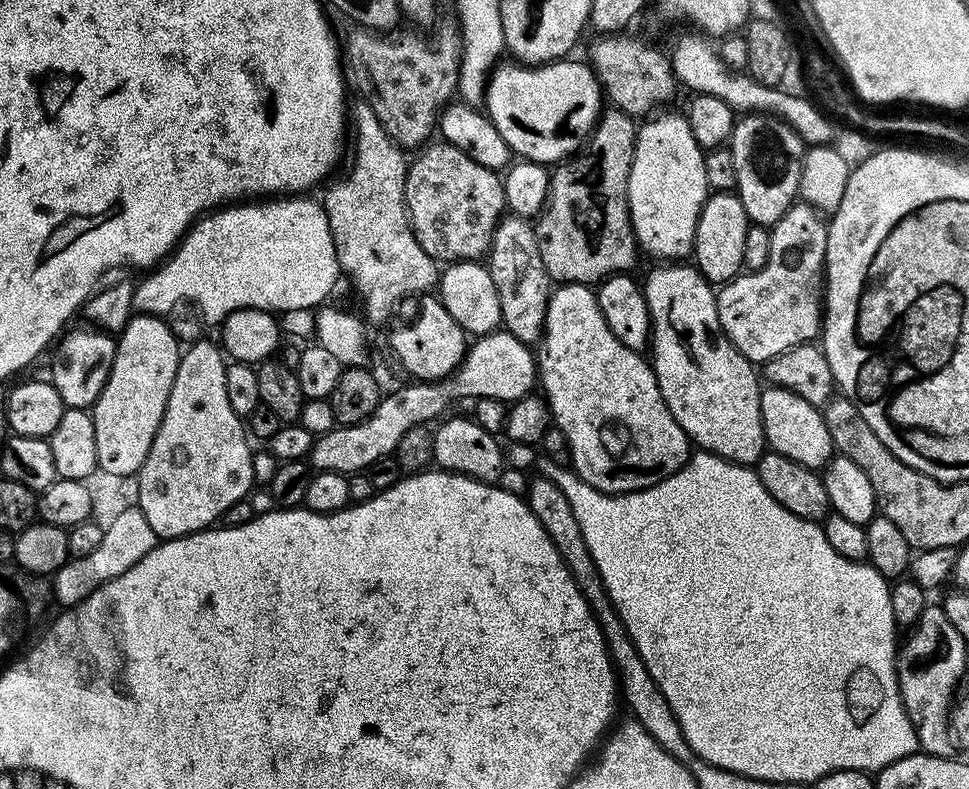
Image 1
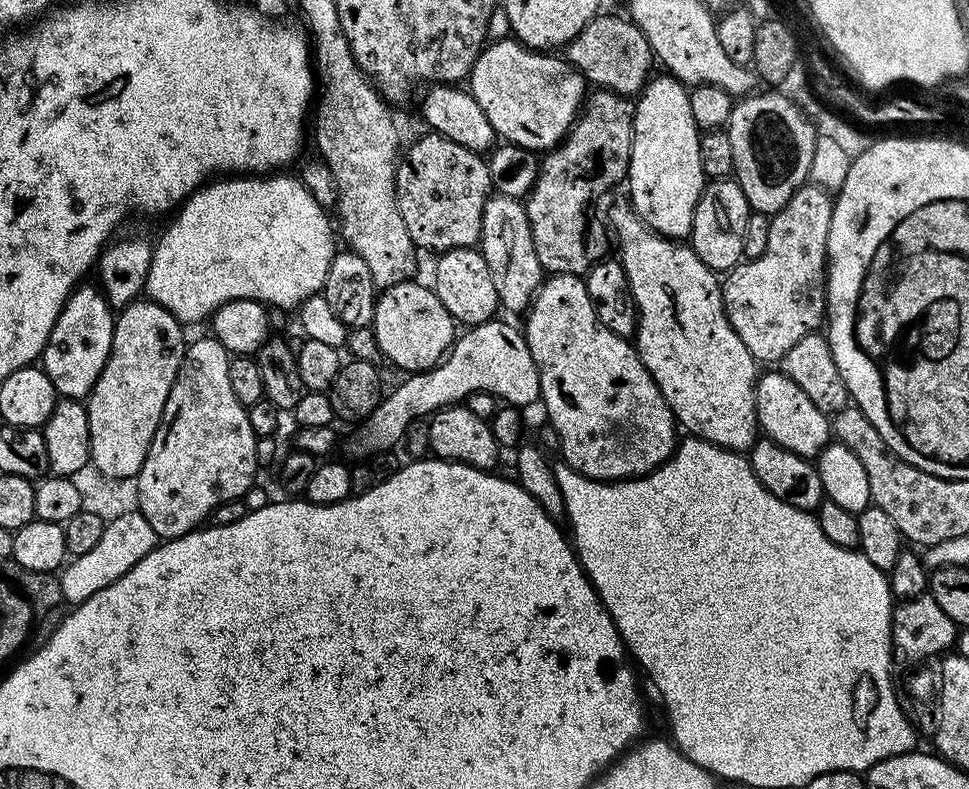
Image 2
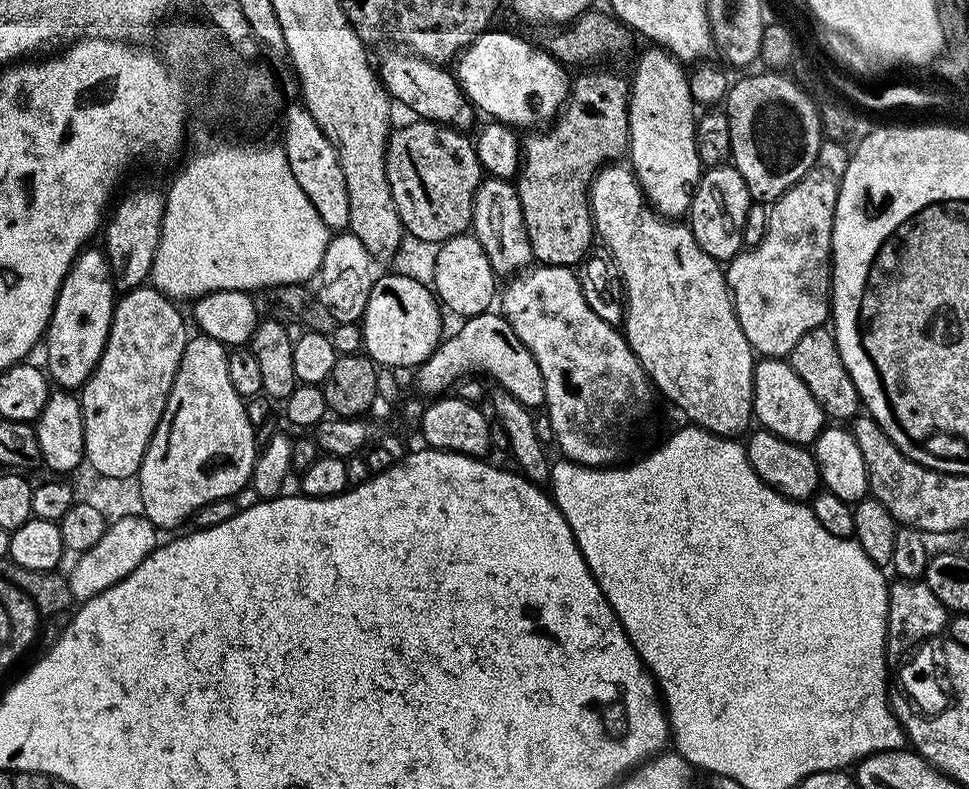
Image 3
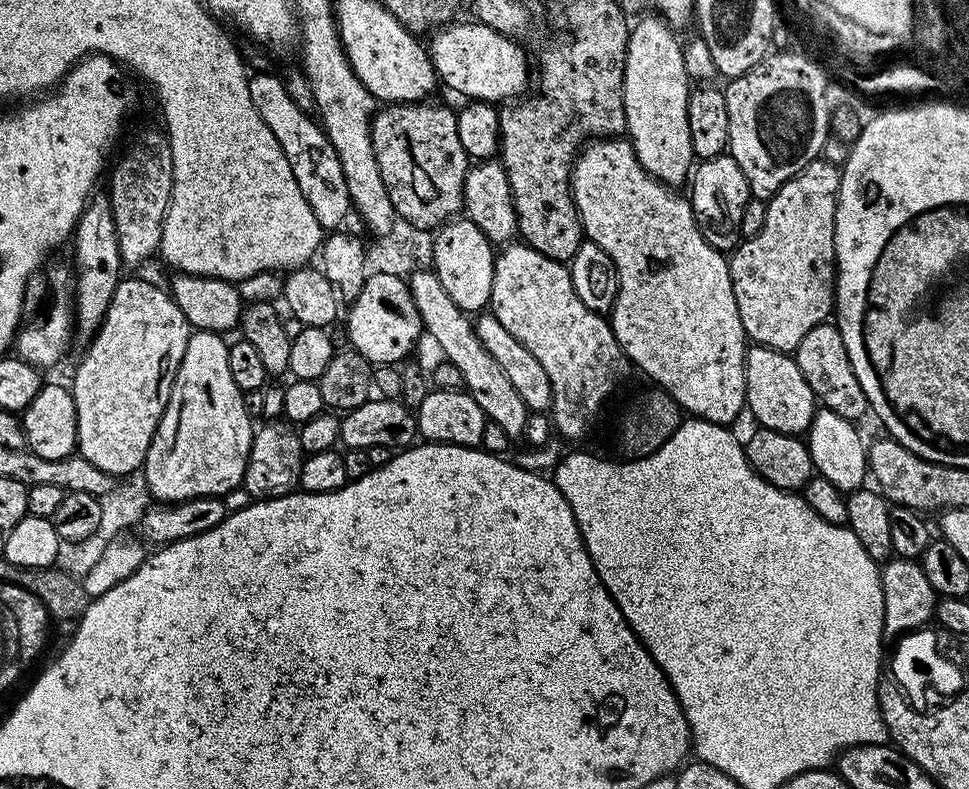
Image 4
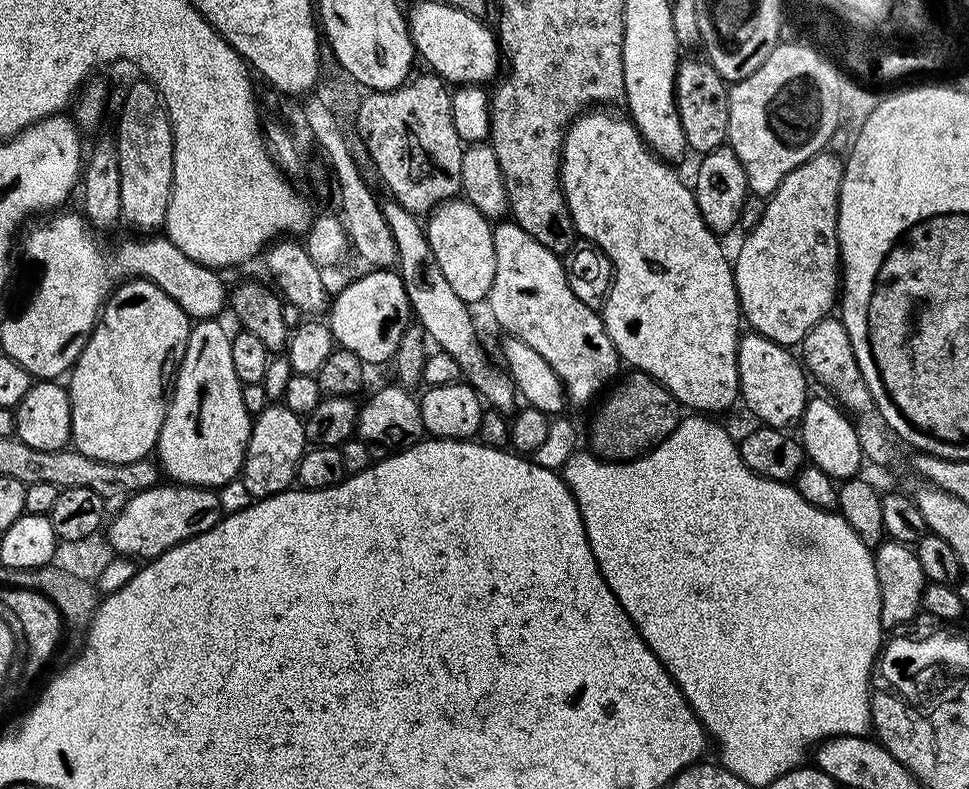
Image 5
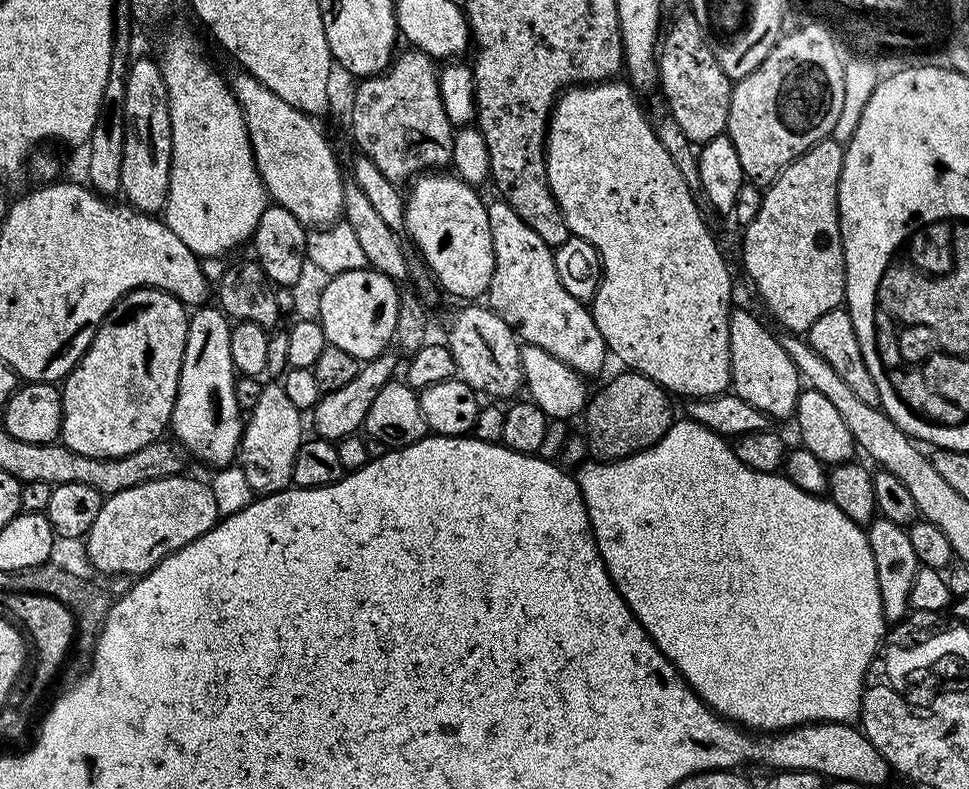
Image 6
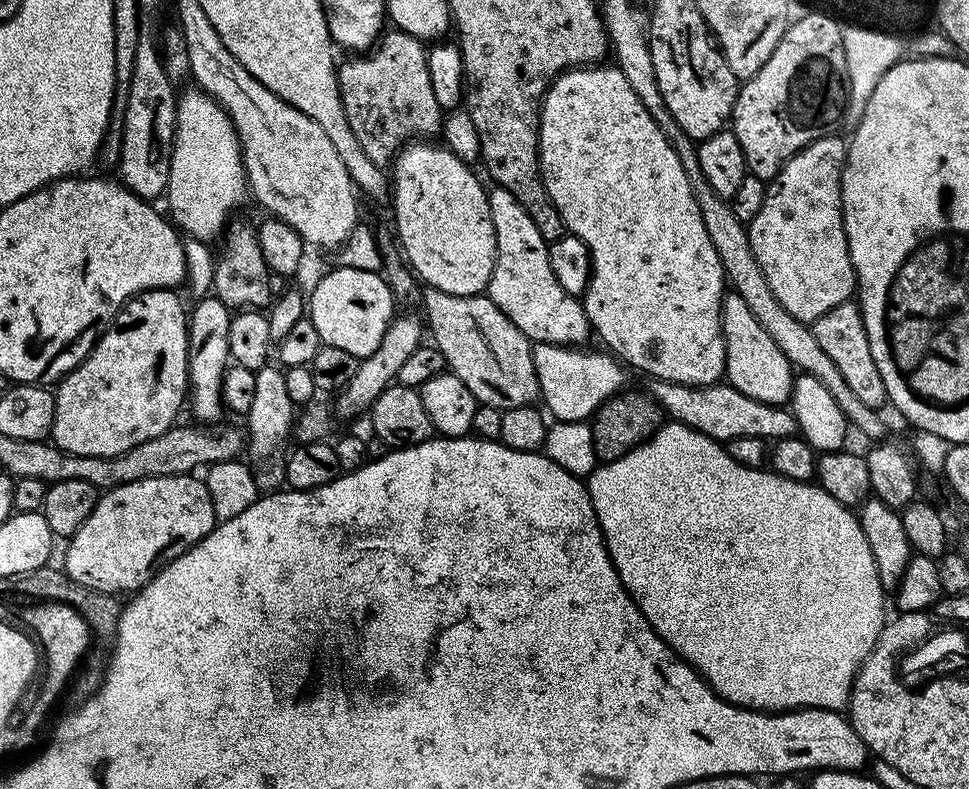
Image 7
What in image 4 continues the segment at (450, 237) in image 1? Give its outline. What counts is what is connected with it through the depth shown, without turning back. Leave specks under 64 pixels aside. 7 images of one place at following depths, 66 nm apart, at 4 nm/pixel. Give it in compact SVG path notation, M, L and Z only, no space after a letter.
M432 103L388 104L372 118L374 158L378 158L378 170L382 174L382 182L386 182L386 194L390 194L396 215L427 230L439 229L461 215L464 183L470 167L470 159L458 136L457 113L451 112L444 104Z

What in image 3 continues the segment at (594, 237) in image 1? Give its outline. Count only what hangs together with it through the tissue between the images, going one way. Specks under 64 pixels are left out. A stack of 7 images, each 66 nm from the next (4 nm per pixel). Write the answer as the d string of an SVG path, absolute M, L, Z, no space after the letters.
M584 70L580 77L573 79L570 84L570 95L563 108L560 109L554 122L549 123L543 130L533 131L525 135L522 140L522 159L520 162L519 175L516 176L514 183L516 185L516 195L520 197L522 206L522 218L526 226L526 234L530 238L533 257L540 264L553 264L559 268L576 266L581 263L593 251L592 240L594 241L594 225L592 222L592 210L588 203L588 189L592 187L592 177L600 171L601 168L611 165L613 162L621 159L620 155L629 151L628 142L628 98L630 95L630 84L627 79L615 76L612 72L592 72L596 70Z

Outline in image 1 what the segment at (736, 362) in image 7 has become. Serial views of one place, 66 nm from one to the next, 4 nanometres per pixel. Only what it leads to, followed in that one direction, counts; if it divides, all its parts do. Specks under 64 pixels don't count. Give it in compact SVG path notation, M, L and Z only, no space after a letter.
M771 386L761 391L760 409L762 410L764 438L771 451L782 454L807 468L823 470L828 467L828 463L832 461L836 452L836 447L830 438L830 430L826 430L826 422L821 409L806 402L806 398L798 398L798 394L790 394L790 390Z

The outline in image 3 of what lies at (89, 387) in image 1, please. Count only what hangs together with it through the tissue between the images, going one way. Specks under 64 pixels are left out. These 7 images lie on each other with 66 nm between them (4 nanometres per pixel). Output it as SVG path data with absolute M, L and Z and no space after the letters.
M85 247L84 251L77 254L58 290L56 305L48 323L46 371L51 383L60 390L79 390L91 378L92 371L96 369L104 353L112 315L116 309L118 289L112 281L108 255L103 247L92 247Z

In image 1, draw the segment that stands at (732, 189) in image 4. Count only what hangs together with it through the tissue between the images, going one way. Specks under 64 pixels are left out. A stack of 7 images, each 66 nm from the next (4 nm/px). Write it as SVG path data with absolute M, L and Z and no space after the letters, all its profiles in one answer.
M735 191L712 192L704 201L696 237L692 243L695 267L708 279L709 284L719 286L741 275L744 268L743 248L746 246L746 230L749 226L748 215Z

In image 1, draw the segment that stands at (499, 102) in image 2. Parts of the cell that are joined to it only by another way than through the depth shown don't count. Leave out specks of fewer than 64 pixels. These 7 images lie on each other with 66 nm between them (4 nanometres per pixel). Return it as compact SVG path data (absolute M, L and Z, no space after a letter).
M572 59L554 60L550 64L535 66L519 62L501 62L492 69L492 74L488 78L488 88L484 91L486 114L492 119L492 125L498 130L498 134L506 138L506 146L510 146L512 153L521 161L555 166L569 159L596 127L596 121L602 115L600 80L583 59Z

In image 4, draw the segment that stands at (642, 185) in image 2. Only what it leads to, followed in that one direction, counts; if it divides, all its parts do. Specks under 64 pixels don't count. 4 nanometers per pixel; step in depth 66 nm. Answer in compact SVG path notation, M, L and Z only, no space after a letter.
M655 14L645 15L643 18L631 25L628 34L628 56L624 60L624 122L627 135L630 137L632 149L636 151L638 162L649 172L656 180L669 186L680 186L680 184L689 179L690 173L694 168L694 157L692 147L690 146L690 118L688 117L688 94L690 91L690 79L687 76L686 66L684 65L684 50L681 41L676 41L677 33L659 16Z

